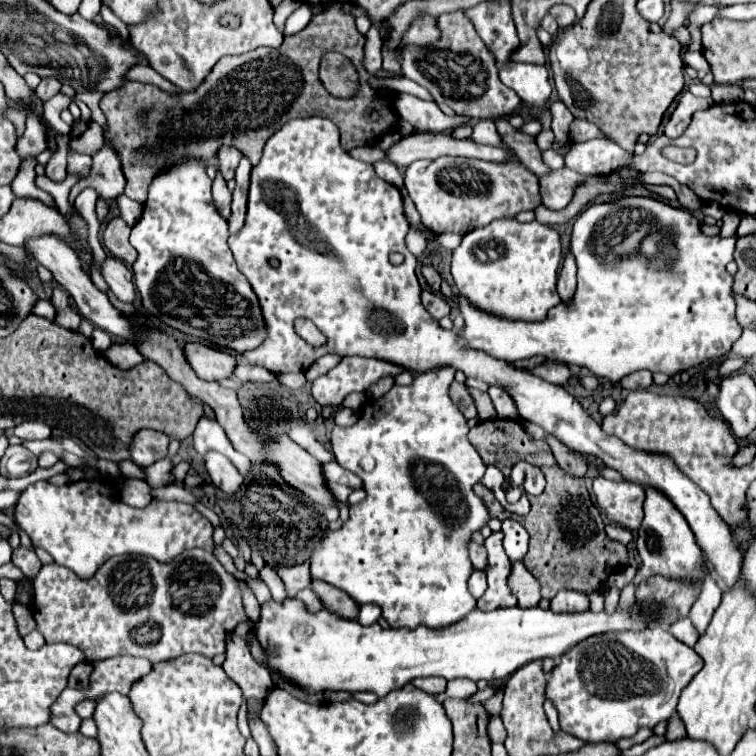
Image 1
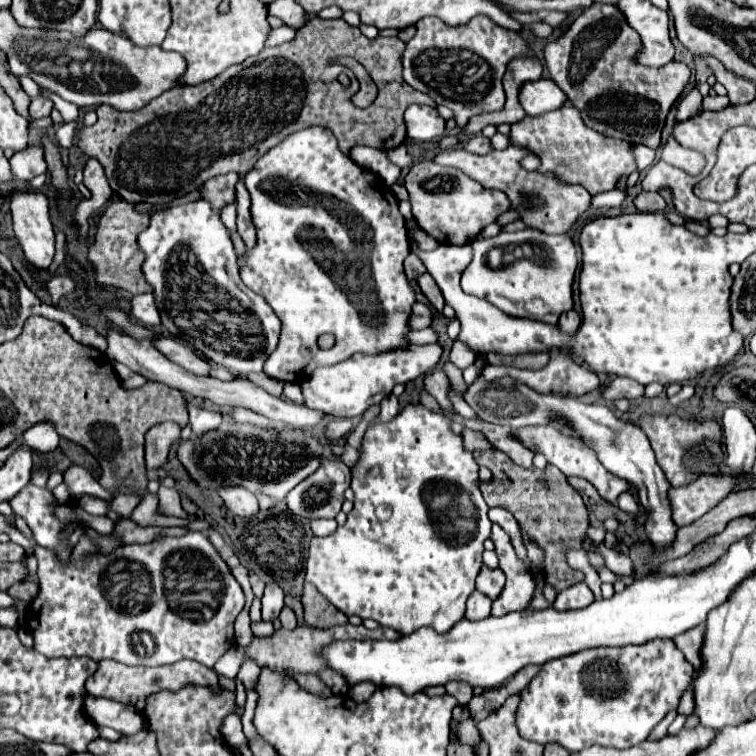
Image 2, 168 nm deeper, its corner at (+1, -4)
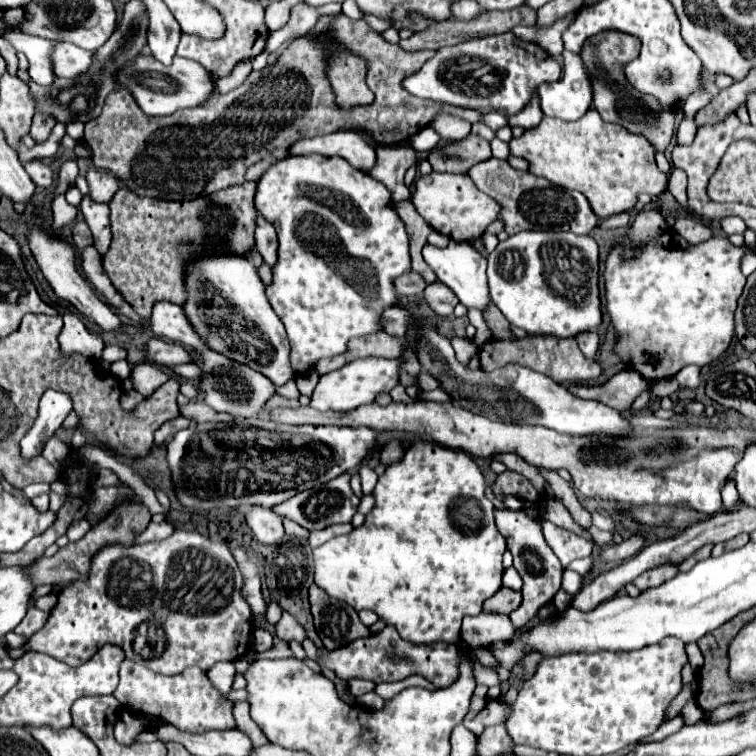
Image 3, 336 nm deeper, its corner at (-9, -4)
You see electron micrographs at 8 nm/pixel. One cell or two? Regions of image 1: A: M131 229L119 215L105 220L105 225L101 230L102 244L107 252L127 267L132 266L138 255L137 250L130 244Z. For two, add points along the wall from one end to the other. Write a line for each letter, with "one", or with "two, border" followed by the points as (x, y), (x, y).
A: one

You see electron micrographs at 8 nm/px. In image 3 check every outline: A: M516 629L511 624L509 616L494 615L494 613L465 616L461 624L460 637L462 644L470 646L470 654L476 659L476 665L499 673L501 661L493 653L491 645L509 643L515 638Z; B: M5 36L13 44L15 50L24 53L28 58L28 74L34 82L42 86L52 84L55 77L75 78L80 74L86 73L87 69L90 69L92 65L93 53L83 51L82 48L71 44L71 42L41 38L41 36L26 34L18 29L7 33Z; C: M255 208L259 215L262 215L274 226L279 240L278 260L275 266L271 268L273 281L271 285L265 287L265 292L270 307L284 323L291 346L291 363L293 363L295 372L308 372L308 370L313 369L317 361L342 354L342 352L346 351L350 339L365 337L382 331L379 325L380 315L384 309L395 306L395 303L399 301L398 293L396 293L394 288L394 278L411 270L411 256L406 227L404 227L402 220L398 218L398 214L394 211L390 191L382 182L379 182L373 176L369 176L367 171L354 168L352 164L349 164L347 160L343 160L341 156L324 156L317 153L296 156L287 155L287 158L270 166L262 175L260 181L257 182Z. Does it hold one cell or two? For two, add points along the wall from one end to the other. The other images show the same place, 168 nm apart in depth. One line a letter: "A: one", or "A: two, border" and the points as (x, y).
A: one
B: two, border (59, 41), (52, 52), (52, 71), (55, 76)
C: one

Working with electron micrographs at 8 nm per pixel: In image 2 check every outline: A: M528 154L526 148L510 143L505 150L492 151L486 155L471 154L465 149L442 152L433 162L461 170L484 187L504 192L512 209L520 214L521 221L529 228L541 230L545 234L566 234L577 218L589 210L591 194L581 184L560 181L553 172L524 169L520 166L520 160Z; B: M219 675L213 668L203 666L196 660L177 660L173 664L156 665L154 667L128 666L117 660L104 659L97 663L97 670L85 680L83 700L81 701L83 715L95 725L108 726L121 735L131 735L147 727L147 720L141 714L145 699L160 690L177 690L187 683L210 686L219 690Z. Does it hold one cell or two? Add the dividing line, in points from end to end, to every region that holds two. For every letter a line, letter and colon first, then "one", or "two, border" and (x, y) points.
A: one
B: two, border (87, 692), (130, 704), (140, 711)

